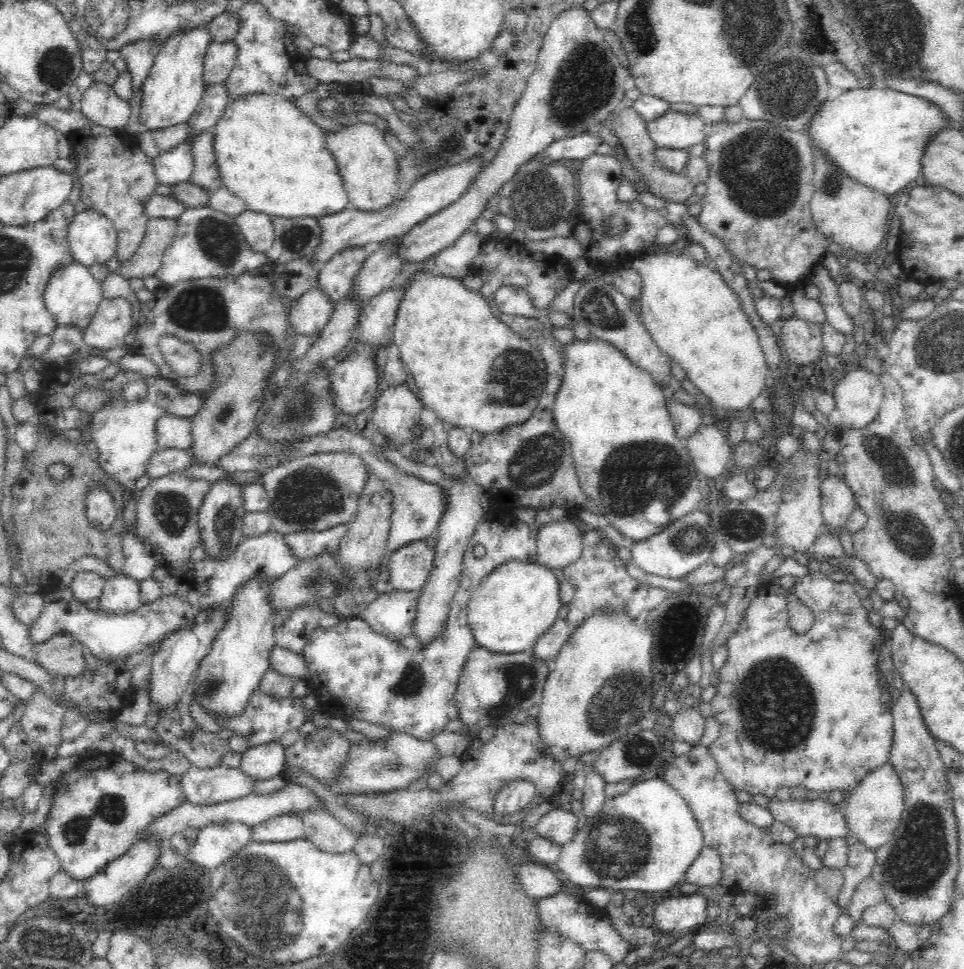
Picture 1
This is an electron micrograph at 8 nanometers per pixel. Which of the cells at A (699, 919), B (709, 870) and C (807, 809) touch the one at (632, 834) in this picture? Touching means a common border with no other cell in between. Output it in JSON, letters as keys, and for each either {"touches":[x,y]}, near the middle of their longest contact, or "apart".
{"A":{"touches":[666,893]},"B":{"touches":[692,862]},"C":"apart"}

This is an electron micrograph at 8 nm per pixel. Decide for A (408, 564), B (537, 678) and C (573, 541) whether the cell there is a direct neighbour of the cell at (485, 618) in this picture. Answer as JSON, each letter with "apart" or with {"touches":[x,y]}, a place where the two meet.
{"A":"apart","B":{"touches":[503,653]},"C":{"touches":[547,566]}}

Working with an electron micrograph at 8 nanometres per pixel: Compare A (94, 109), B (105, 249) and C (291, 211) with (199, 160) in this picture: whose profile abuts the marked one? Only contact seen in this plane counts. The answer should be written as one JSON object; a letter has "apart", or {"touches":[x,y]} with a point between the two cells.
{"A":"apart","B":"apart","C":{"touches":[214,157]}}

